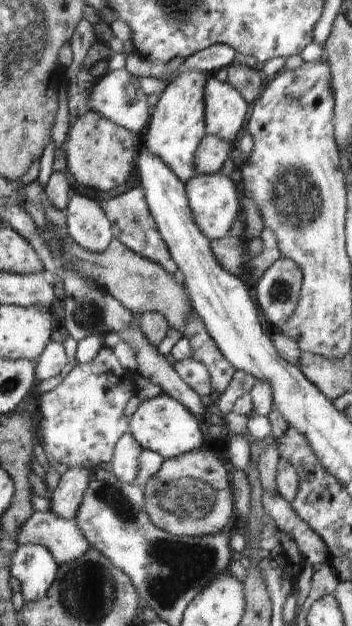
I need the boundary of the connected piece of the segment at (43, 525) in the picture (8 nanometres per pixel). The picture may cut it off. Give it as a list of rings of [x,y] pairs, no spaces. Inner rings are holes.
[[[51,510],[34,512],[21,526],[17,542],[47,547],[59,566],[81,558],[90,547],[76,519],[66,521]]]

